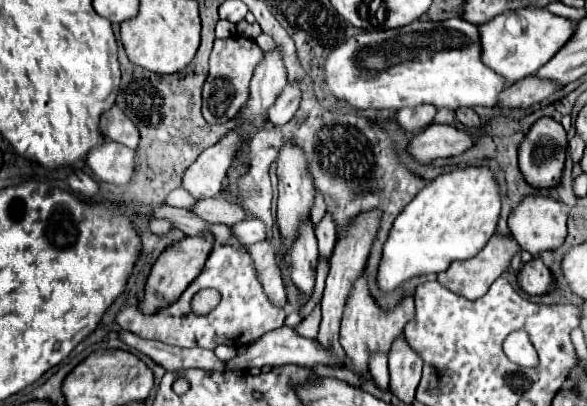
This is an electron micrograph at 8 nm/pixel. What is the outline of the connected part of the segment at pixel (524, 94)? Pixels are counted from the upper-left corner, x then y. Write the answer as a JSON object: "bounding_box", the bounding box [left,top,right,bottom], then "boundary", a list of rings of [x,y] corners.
{"bounding_box":[498,76,562,108],"boundary":[[[534,76],[522,78],[518,82],[514,82],[510,88],[506,88],[502,92],[502,98],[498,102],[498,106],[506,106],[506,108],[528,108],[536,102],[542,102],[544,98],[548,98],[550,94],[558,92],[562,88],[562,84],[554,82],[554,80],[544,80]]]}

